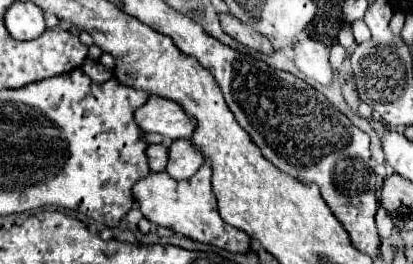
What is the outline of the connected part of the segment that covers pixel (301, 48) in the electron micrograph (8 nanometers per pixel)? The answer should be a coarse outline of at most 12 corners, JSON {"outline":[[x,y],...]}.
{"outline":[[310,37],[292,47],[296,67],[316,83],[332,81],[328,47]]}

